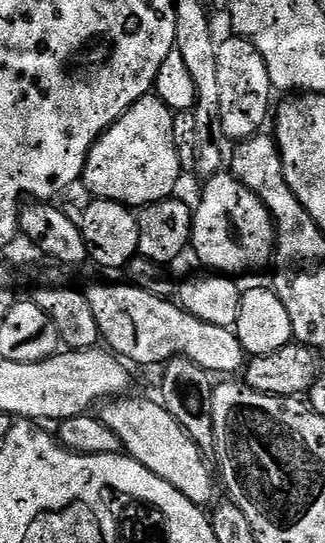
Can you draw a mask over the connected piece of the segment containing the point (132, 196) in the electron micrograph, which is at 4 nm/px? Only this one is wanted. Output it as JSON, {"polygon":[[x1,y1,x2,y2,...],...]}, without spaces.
{"polygon":[[148,96,137,100,137,104,130,106,120,117,115,121,110,128,99,137,93,144,93,148,87,154,87,163,83,169,83,176,81,179,82,185,87,185,87,190,91,193,91,196,95,198,104,198,105,200,113,200,119,202,122,206,129,206,132,208,142,208,144,206,150,206,153,202,159,202,162,198,172,197,176,193,175,185,179,182,179,174,181,175,181,167,177,160,177,148,173,144,173,120,175,114,169,109,169,107,163,103,160,98,154,96]]}

